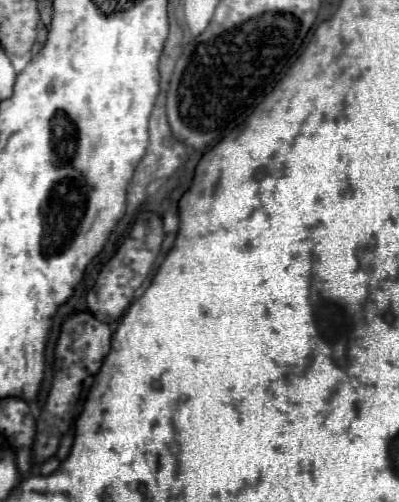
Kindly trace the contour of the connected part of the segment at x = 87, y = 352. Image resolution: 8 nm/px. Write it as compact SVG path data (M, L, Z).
M77 312L63 320L61 334L55 344L53 384L51 384L47 400L41 408L41 416L37 420L35 442L31 446L31 458L33 458L35 466L45 464L49 458L53 458L57 454L61 436L73 424L73 406L77 404L81 384L87 376L95 376L97 370L101 368L105 354L109 354L109 340L111 340L111 326L105 322L99 322L89 312Z

